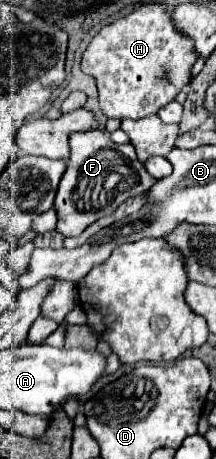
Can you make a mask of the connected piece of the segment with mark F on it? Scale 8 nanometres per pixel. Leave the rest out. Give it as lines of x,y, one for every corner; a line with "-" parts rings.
93,128
87,132
71,134
71,156
67,170
59,182
55,210
57,210
57,232
63,236
79,236
87,226
99,218
113,214
119,204
127,198
147,192
157,180
147,174
145,166
137,160
131,144
115,144
109,132

